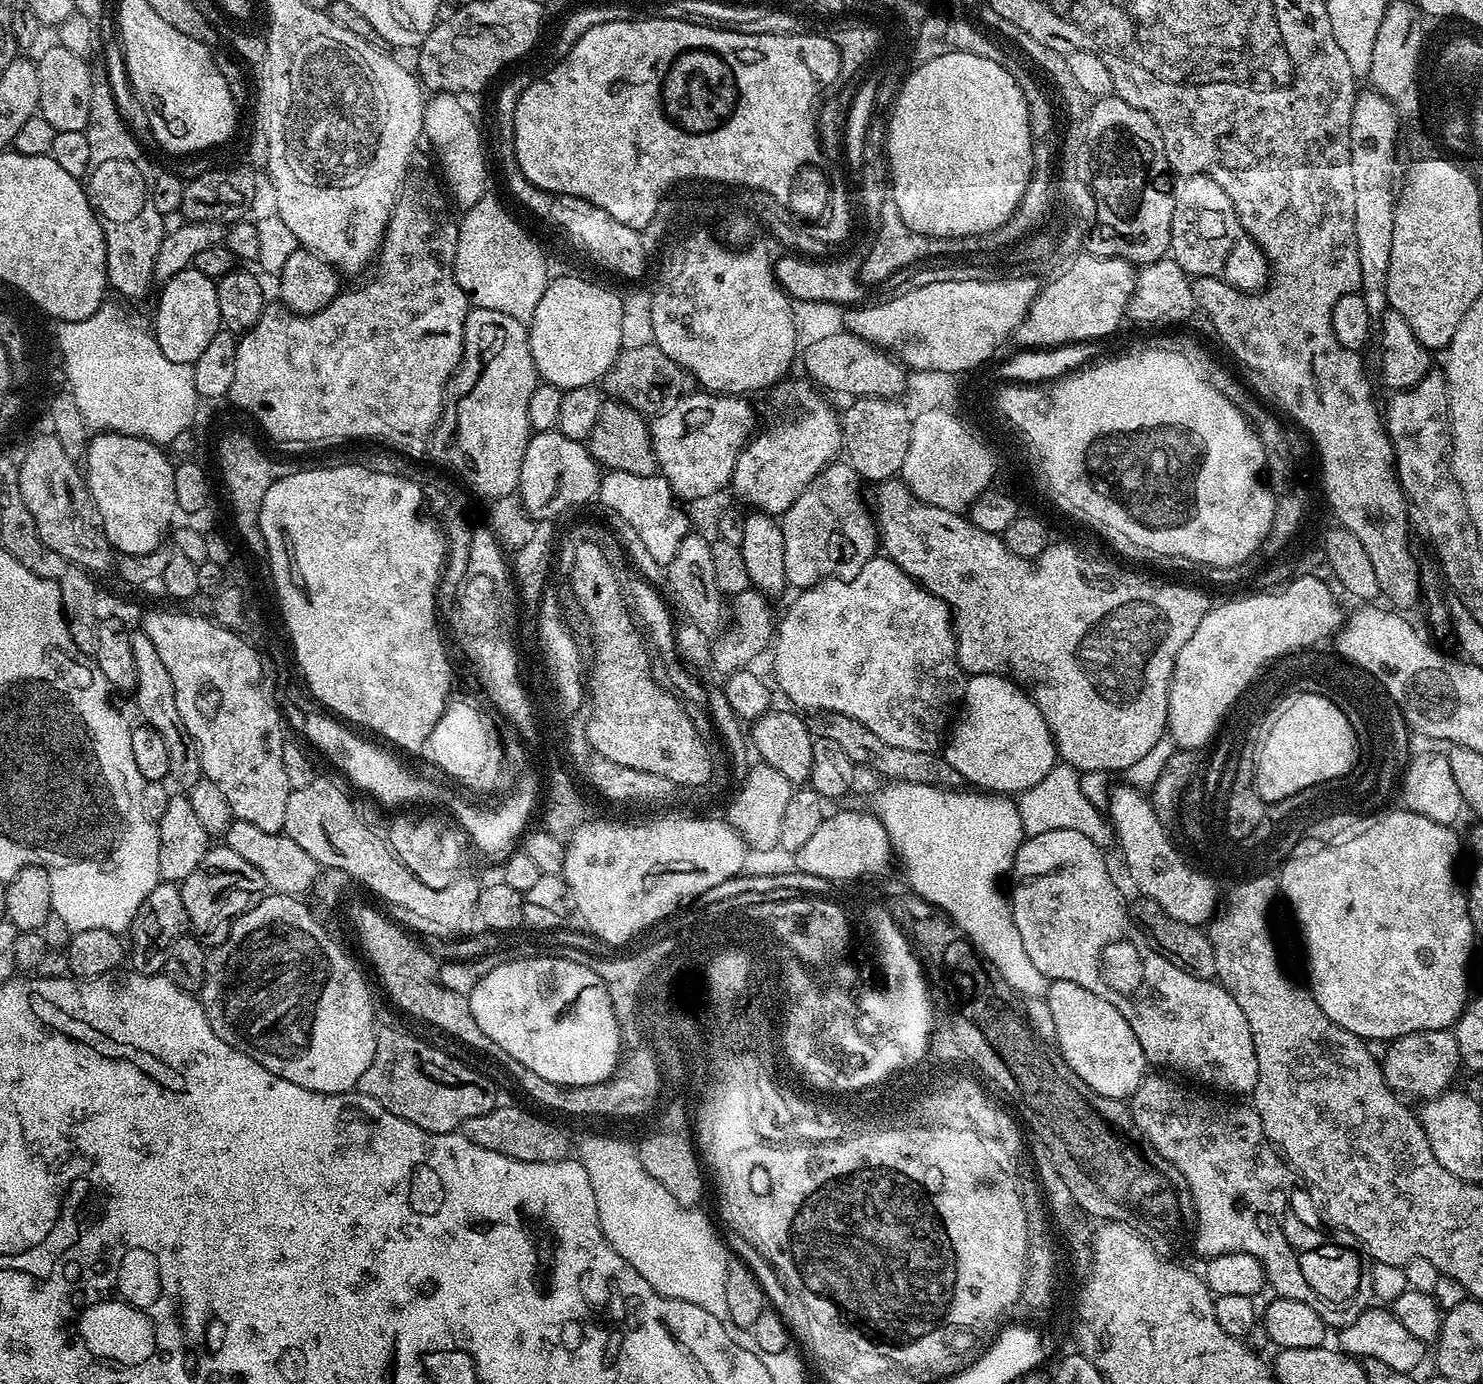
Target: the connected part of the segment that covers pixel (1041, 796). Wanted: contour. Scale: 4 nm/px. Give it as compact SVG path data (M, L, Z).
M1058 762L1038 784L1019 795L1017 808L1025 837L1037 837L1052 830L1073 830L1084 834L1102 850L1113 847L1116 840L1113 827L1104 818L1103 822L1099 807L1093 805L1082 792L1080 777L1076 768Z

